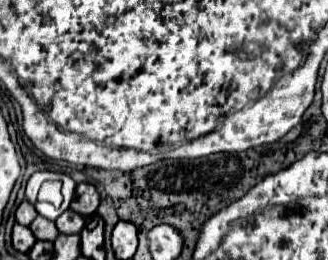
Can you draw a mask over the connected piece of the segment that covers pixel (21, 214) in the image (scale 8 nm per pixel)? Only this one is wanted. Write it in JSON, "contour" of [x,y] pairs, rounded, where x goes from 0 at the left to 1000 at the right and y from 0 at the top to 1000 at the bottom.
{"contour":[[[73,769],[73,777],[55,792],[55,808],[49,808],[49,854],[55,854],[55,862],[73,862],[73,869],[91,869],[110,831],[116,831],[116,815],[110,815],[110,800],[104,800],[85,769]]]}

